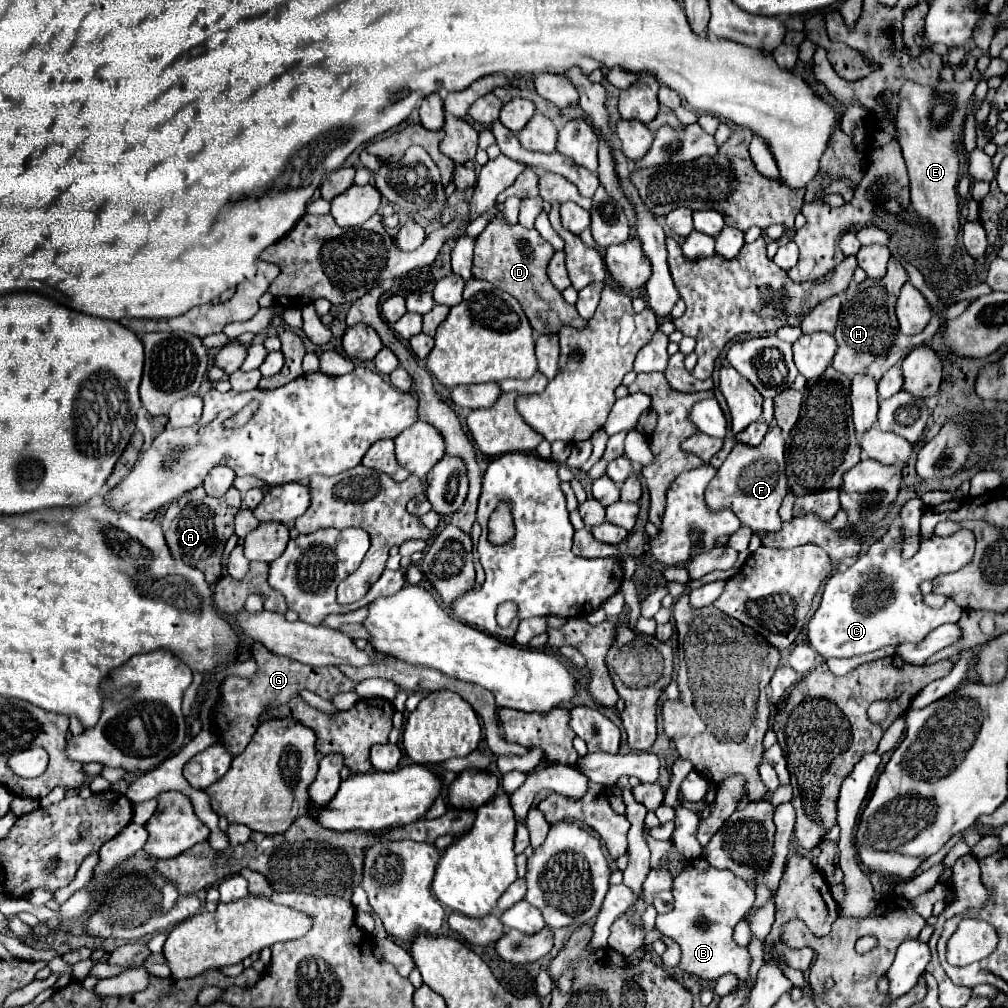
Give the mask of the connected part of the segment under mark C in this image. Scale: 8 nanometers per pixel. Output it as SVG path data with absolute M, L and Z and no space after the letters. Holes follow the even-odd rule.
M893 524L883 540L871 544L865 556L859 556L853 566L835 572L827 580L821 606L809 620L807 632L809 644L825 660L851 658L903 642L921 642L933 628L941 624L955 624L959 620L961 608L953 600L947 600L943 608L925 606L919 584L927 578L955 572L969 564L975 550L973 532L957 530L951 536L933 536L931 540L921 540L921 548L911 560L901 558L899 544L899 524ZM875 580L879 580L879 586L869 590Z

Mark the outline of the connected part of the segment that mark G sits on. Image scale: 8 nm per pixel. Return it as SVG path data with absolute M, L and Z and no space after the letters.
M257 643L253 645L253 660L257 662L257 672L253 676L249 676L249 678L227 676L223 680L221 702L217 704L217 710L215 710L217 712L217 724L215 724L217 734L233 756L241 754L245 750L245 746L249 744L251 736L255 734L259 716L271 706L289 702L293 696L297 696L299 690L303 690L303 688L311 690L327 700L331 700L337 692L355 690L355 682L349 680L347 676L343 676L337 666L323 666L323 668L307 666L307 664L295 662L291 658L271 654L263 646L257 646Z

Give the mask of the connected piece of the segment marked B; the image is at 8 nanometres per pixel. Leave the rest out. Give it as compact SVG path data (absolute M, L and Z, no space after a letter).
M704 858L691 860L688 865L673 881L675 908L669 914L657 916L657 930L681 946L679 970L709 982L723 974L735 974L747 982L751 956L747 948L739 948L731 936L735 924L745 918L755 902L753 886L730 870L713 868Z

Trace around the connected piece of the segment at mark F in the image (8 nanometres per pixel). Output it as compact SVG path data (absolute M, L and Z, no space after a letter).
M777 426L769 428L759 446L745 446L737 442L717 470L717 476L709 482L705 492L705 502L709 508L731 508L741 524L749 526L757 534L777 532L781 528L781 518L777 514L783 496L787 494L787 474L785 474L785 442Z

